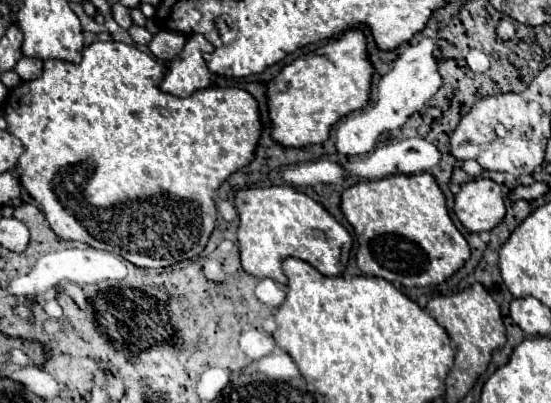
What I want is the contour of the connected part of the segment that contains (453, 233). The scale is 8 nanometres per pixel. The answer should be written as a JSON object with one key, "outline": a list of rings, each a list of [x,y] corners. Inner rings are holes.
{"outline":[[[428,172],[362,180],[342,192],[340,208],[358,236],[356,260],[358,268],[366,276],[378,276],[400,286],[438,286],[444,284],[470,258],[470,246],[448,214],[446,196],[438,188],[434,176]]]}

